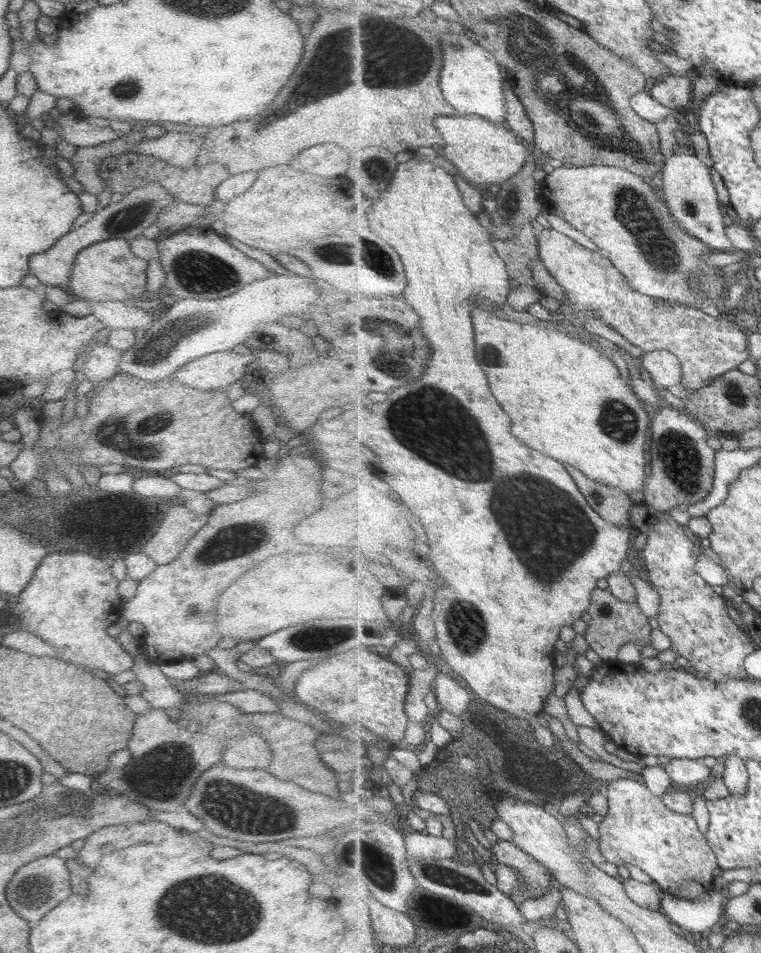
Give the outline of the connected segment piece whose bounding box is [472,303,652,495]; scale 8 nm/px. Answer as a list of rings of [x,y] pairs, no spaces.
[[[478,303],[472,316],[477,332],[477,358],[489,376],[493,394],[501,400],[509,416],[513,416],[513,432],[517,432],[517,438],[529,444],[529,448],[537,448],[545,456],[577,468],[588,478],[621,488],[627,495],[643,492],[649,476],[645,446],[652,421],[642,400],[633,392],[629,381],[621,378],[619,368],[609,357],[558,330],[498,318]]]

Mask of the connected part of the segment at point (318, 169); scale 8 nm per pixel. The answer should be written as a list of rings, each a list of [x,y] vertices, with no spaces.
[[[321,144],[297,154],[295,160],[291,160],[291,166],[295,170],[303,170],[321,178],[337,178],[345,174],[347,156],[348,151],[341,150],[339,146]]]

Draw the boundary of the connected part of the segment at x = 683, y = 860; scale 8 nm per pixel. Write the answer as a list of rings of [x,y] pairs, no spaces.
[[[629,778],[613,780],[606,793],[610,809],[598,826],[599,847],[605,859],[616,865],[639,867],[663,888],[664,893],[679,898],[691,900],[713,890],[717,855],[692,815],[671,810],[645,784]]]

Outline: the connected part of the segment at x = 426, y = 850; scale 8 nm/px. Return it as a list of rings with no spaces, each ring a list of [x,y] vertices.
[[[415,831],[406,835],[408,855],[419,858],[447,859],[457,856],[457,846],[443,837],[434,837],[424,832]]]

